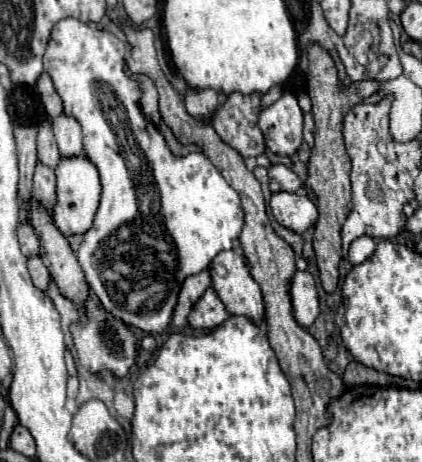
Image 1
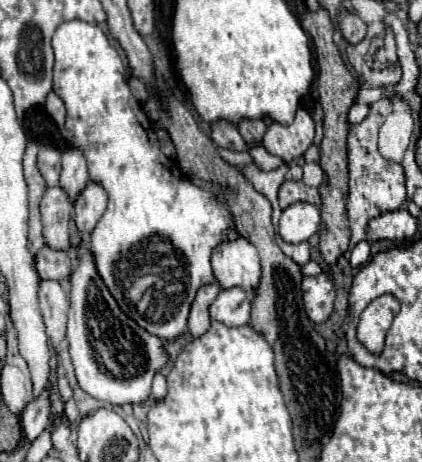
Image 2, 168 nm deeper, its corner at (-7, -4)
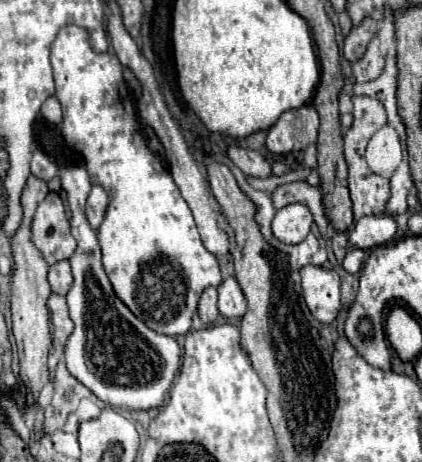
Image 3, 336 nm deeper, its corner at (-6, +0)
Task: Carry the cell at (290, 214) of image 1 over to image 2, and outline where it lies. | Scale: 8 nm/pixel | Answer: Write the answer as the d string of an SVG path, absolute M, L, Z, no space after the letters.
M294 203L282 211L278 235L286 243L308 241L320 225L320 211L310 203Z

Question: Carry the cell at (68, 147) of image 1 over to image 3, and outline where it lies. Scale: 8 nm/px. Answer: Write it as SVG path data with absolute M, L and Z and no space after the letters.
M83 165L61 169L61 187L67 193L71 209L71 235L77 241L75 253L69 257L73 269L73 285L67 293L67 305L75 323L65 345L65 361L69 373L81 381L103 403L121 409L151 409L165 403L167 391L179 371L181 349L173 337L159 335L139 321L127 305L117 299L109 277L101 263L97 233L85 217L85 201L91 181Z

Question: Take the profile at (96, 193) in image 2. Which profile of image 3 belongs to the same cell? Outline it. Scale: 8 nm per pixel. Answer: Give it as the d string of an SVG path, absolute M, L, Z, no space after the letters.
M93 185L89 197L87 197L87 219L89 219L89 225L91 229L97 231L97 227L101 225L103 221L103 215L105 215L105 209L107 209L107 203L109 203L109 197L107 197L107 191L99 185Z

